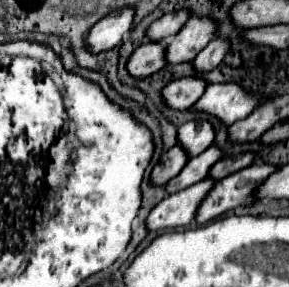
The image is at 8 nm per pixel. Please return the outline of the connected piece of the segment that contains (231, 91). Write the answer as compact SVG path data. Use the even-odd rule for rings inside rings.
M215 83L205 87L205 93L191 107L191 111L209 113L223 125L231 125L239 119L245 119L259 103L261 99L257 95L243 91L235 83Z

